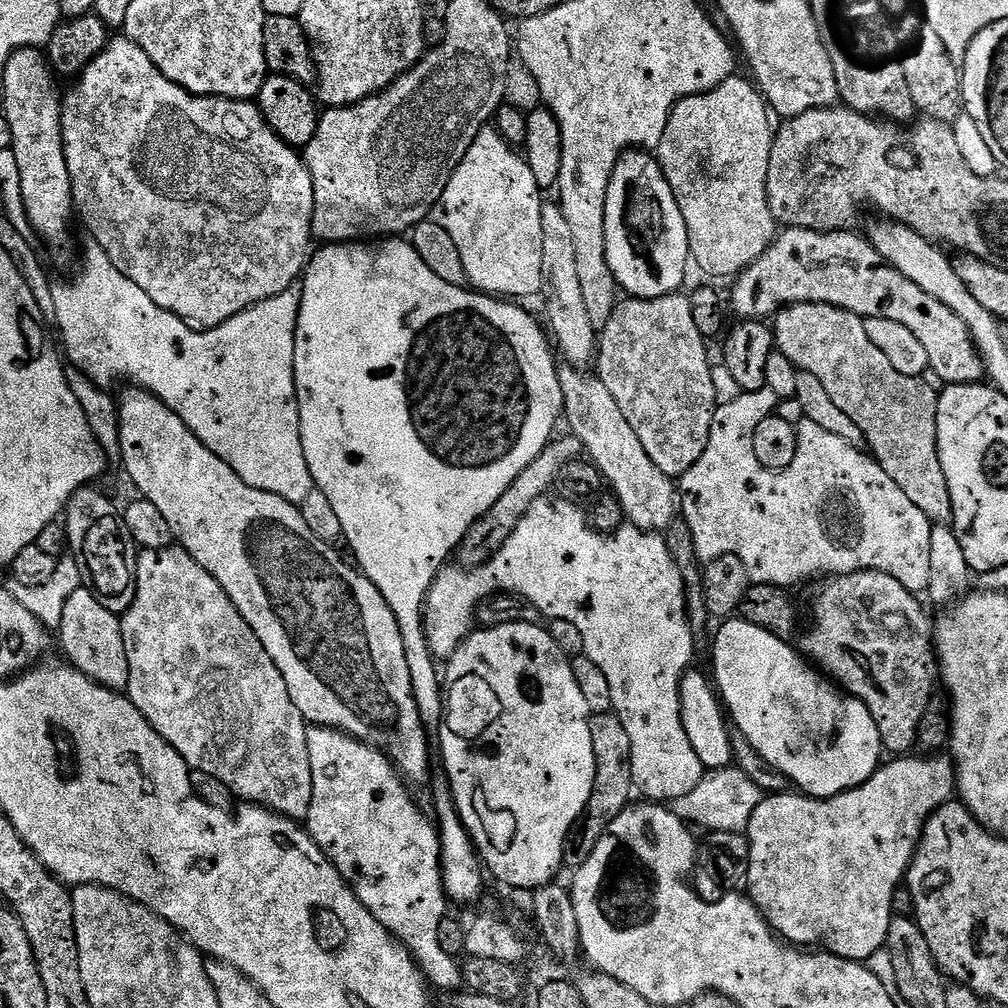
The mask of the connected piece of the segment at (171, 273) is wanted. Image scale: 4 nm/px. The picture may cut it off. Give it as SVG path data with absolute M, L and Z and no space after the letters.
M127 38L109 39L108 44L91 62L84 67L78 77L80 85L72 88L62 100L60 125L64 131L64 153L66 166L70 170L72 202L78 216L84 219L91 239L118 266L138 290L146 293L146 298L162 310L174 314L195 332L209 332L222 326L239 312L254 308L293 287L292 283L301 279L310 259L310 249L314 244L312 234L312 214L314 212L314 190L308 165L301 153L285 142L264 120L259 107L246 100L221 100L218 96L196 96L182 86L170 82L146 58L146 52Z

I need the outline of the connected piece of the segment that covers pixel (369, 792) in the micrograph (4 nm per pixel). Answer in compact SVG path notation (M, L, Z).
M312 726L309 727L306 734L306 750L310 752L310 774L312 775L312 801L310 802L310 810L306 821L308 835L324 851L328 859L332 861L332 865L340 871L344 881L349 884L354 890L354 894L362 902L362 906L366 906L366 910L370 910L370 914L374 914L374 918L386 928L393 938L400 941L415 956L416 962L419 964L420 970L424 973L424 978L429 985L436 987L437 984L438 987L445 988L448 994L455 993L462 984L462 968L459 963L455 964L452 961L451 954L440 945L440 923L443 922L444 911L450 908L450 904L444 894L444 874L440 870L440 838L433 821L429 817L427 820L416 809L415 802L408 797L407 790L409 791L409 789L405 787L401 777L394 771L392 761L383 752L371 748L369 744L361 744L353 736L348 736L345 732L337 732L335 728Z

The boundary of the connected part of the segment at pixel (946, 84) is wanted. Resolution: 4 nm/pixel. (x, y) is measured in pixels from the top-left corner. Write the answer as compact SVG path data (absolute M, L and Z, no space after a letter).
M906 14L896 24L897 45L902 49L900 65L906 75L917 111L926 118L951 125L962 114L962 78L940 37L919 15Z

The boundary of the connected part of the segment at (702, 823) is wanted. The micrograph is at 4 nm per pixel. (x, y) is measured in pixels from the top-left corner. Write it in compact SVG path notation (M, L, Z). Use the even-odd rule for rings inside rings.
M737 766L714 768L705 771L704 777L685 797L674 802L674 811L679 820L697 829L705 828L712 834L722 832L747 833L748 823L754 810L760 805L762 793L750 778Z

